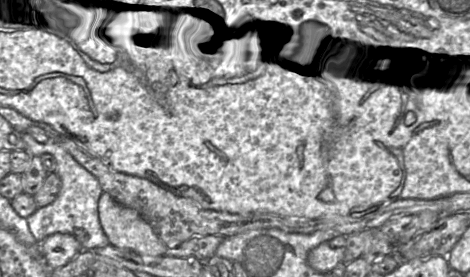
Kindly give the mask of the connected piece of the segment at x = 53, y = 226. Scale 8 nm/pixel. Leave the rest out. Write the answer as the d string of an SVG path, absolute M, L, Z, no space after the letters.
M53 139L44 144L43 153L50 153L56 160L54 172L60 177L62 186L57 198L51 204L38 208L27 217L29 229L36 241L41 244L52 234L64 233L73 235L84 250L109 245L108 237L99 221L98 201L103 191L98 180Z

